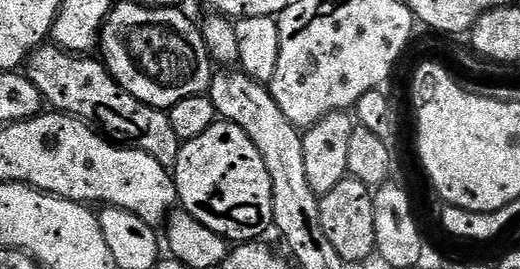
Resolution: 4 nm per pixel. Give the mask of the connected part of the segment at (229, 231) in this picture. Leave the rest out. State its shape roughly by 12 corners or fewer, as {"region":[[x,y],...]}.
{"region":[[219,119],[181,142],[181,208],[227,242],[271,231],[256,143]]}

